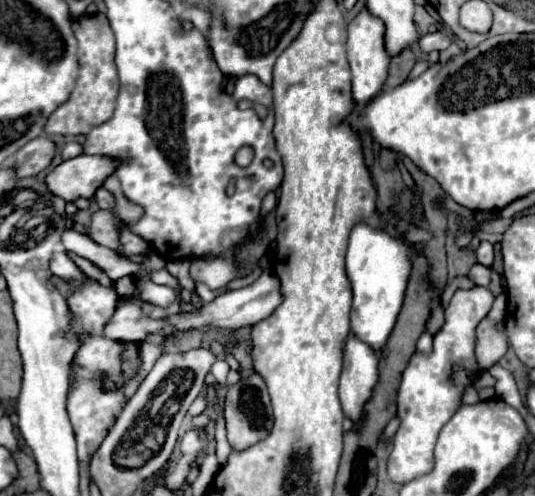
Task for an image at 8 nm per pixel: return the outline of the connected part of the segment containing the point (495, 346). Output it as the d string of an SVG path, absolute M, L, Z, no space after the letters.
M498 295L494 301L492 311L480 321L476 329L476 359L480 369L488 369L508 351L508 337L504 329L498 329L498 325L504 323L504 307L506 307L506 295Z

